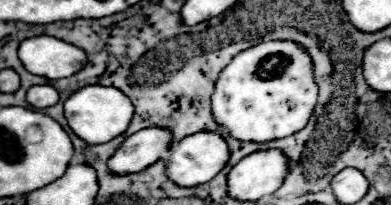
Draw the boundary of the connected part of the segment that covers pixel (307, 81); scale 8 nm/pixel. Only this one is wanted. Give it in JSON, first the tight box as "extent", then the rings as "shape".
{"extent":[212,40,318,142],"shape":[[[292,40],[260,42],[242,50],[220,72],[212,94],[212,112],[218,124],[244,142],[268,142],[302,130],[318,102],[314,62],[308,50]]]}

